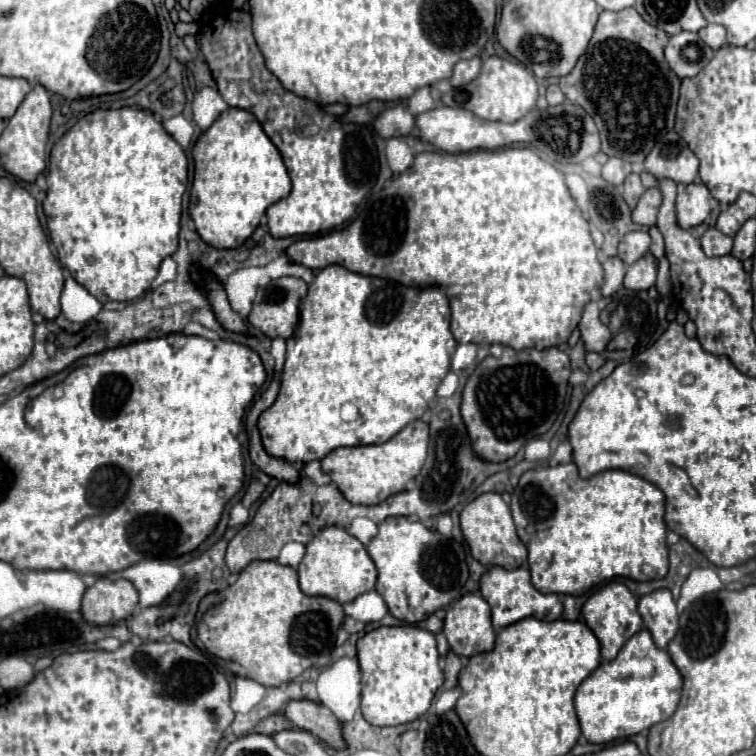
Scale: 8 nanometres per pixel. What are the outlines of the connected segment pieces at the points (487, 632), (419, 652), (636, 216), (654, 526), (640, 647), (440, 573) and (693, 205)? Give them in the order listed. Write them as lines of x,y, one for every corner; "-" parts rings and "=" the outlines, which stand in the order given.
466,593
448,607
444,635
450,649
460,657
472,657
494,647
490,605
480,593
=
378,627
366,633
358,641
358,661
362,669
362,715
370,725
400,725
410,723
422,717
438,691
444,683
444,673
438,667
438,651
436,651
436,637
418,627
=
646,189
646,193
640,197
636,209
632,211
632,221
640,227
656,225
656,215
658,215
660,203
662,203
660,189
=
574,463
536,467
520,477
520,483
512,493
510,509
518,529
518,537
528,549
532,585
540,593
584,595
592,587
614,577
652,581
662,579
668,573
664,493
638,475
610,469
590,479
580,479
=
642,629
620,649
614,661
600,663
598,669
578,687
574,705
582,735
588,743
606,745
648,731
676,711
680,691
682,677
670,655
664,649
658,649
650,633
=
388,517
388,521
382,521
378,535
366,545
366,551
378,569
376,591
386,601
388,611
406,623
424,621
434,611
450,605
462,595
468,579
464,549
420,521
406,517
=
695,183
682,187
676,197
676,215
682,229
700,225
710,215
710,193
704,183

